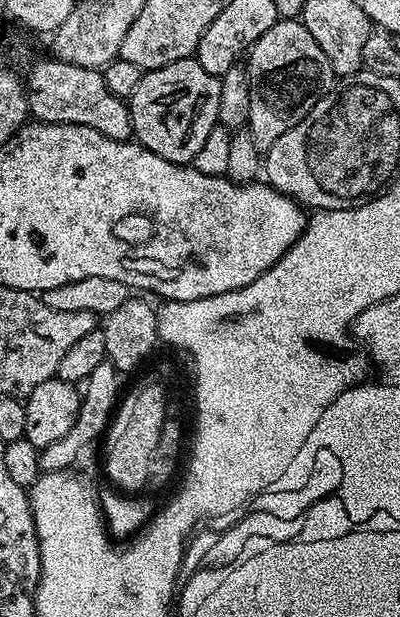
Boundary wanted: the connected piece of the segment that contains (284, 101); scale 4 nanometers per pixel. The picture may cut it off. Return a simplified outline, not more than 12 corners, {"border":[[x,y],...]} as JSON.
{"border":[[298,19],[244,59],[248,130],[263,153],[336,83]]}

